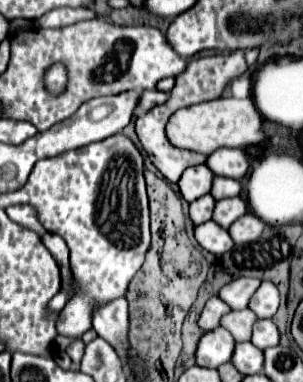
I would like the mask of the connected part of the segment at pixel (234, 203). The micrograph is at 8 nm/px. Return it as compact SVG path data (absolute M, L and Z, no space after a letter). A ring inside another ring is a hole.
M240 196L236 198L226 198L226 200L218 200L212 220L216 224L220 224L222 228L230 228L230 224L234 220L238 220L244 212L248 212L248 208L244 208L244 200Z

